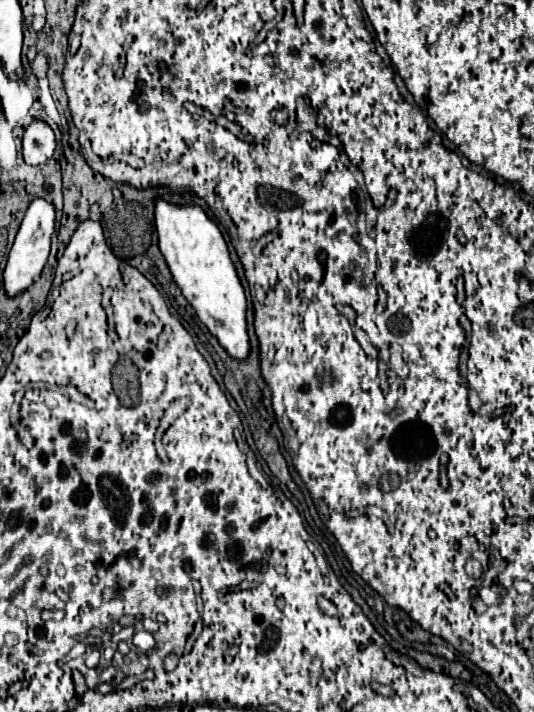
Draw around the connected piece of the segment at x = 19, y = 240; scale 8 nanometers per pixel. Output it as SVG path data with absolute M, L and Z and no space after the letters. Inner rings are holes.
M35 198L23 216L23 222L19 226L19 232L15 236L15 242L9 252L5 272L3 272L3 286L9 296L17 296L19 292L27 290L35 282L35 276L41 274L41 270L47 262L47 256L49 256L49 246L51 246L53 234L55 234L55 208L47 200Z

